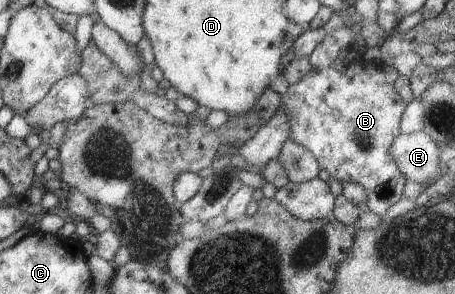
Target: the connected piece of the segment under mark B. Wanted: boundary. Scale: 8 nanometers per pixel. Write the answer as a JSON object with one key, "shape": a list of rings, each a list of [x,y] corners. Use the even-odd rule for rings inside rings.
{"shape":[[[375,52],[361,54],[361,61],[353,67],[335,69],[329,66],[314,69],[313,72],[303,75],[295,85],[290,85],[280,97],[281,105],[278,109],[285,111],[289,117],[290,137],[293,141],[311,151],[320,168],[335,179],[340,182],[353,181],[363,187],[368,197],[367,207],[373,213],[383,216],[391,205],[401,199],[407,178],[391,157],[391,145],[402,134],[401,119],[407,103],[401,99],[391,83],[383,81]]]}

